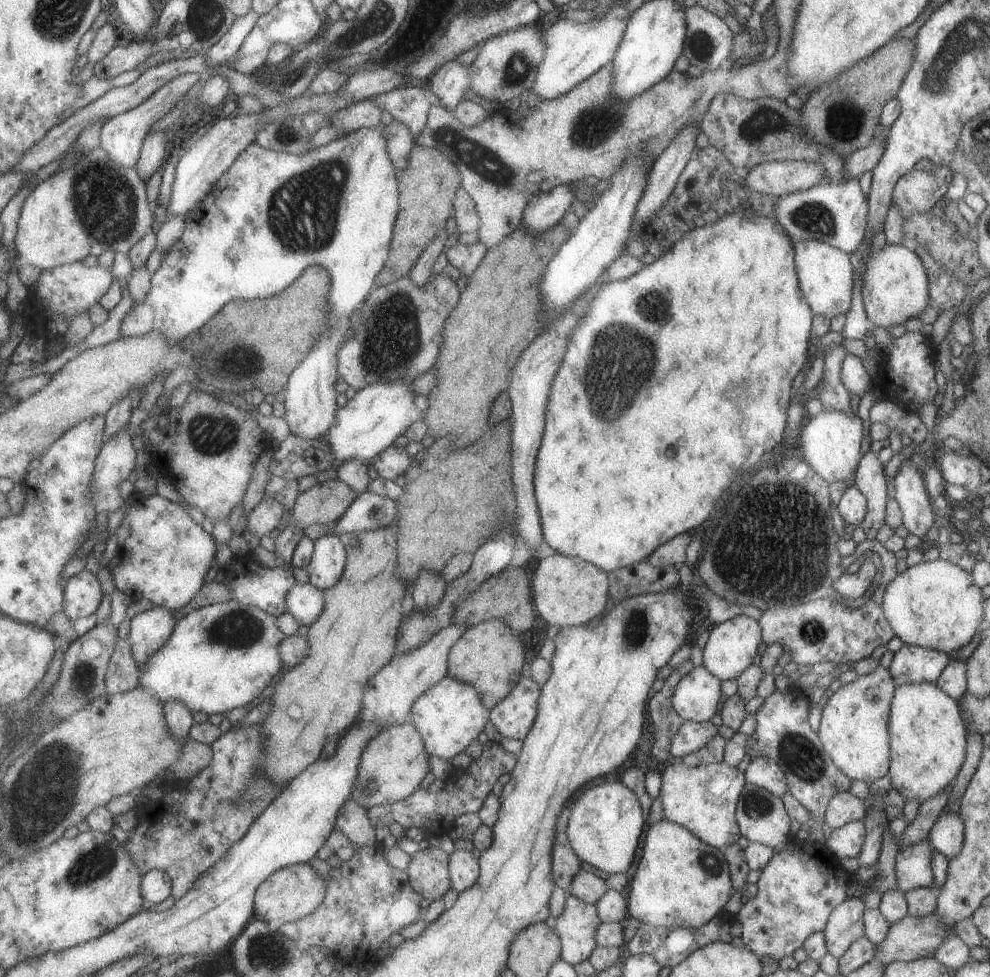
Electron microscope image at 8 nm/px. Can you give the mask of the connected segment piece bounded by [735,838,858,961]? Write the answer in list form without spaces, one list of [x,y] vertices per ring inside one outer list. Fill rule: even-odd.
[[[791,838],[788,844],[778,847],[770,862],[761,870],[757,883],[758,893],[755,898],[745,898],[741,910],[736,914],[736,921],[742,924],[742,938],[745,947],[759,957],[775,958],[779,961],[785,956],[792,956],[808,936],[823,932],[832,910],[849,899],[848,883],[855,885],[856,874],[841,866],[840,860],[825,844],[806,842]]]

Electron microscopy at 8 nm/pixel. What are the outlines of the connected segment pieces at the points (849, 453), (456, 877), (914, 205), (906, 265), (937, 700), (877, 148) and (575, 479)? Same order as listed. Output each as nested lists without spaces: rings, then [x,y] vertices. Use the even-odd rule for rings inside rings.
[[[826,409],[811,415],[808,424],[800,432],[800,449],[804,460],[826,482],[846,482],[855,479],[856,468],[862,460],[861,443],[864,436],[864,424],[858,415],[847,412],[828,412]]]
[[[466,849],[456,850],[451,854],[451,875],[453,888],[464,893],[480,880],[482,872],[481,858]]]
[[[935,166],[930,172],[924,170],[909,170],[897,180],[893,190],[893,203],[898,206],[902,213],[902,218],[908,220],[916,212],[930,212],[938,208],[943,199],[950,182],[952,182],[954,171],[949,166]]]
[[[887,244],[866,262],[861,292],[869,321],[885,329],[918,318],[930,304],[930,282],[922,259],[903,244]]]
[[[930,682],[897,686],[890,706],[890,780],[892,787],[906,798],[924,804],[940,794],[958,776],[966,760],[968,738],[959,700],[950,698]]]
[[[876,129],[872,142],[866,148],[857,150],[844,160],[844,179],[854,180],[868,170],[872,170],[882,158],[885,151],[884,134]]]
[[[742,210],[723,216],[718,222],[690,230],[672,246],[670,252],[656,257],[654,263],[644,265],[642,270],[624,281],[610,281],[596,292],[590,310],[582,316],[580,326],[574,330],[576,334],[572,336],[564,366],[556,376],[538,460],[536,488],[542,508],[543,529],[547,542],[556,552],[580,557],[607,573],[649,558],[668,540],[682,533],[691,533],[708,520],[714,512],[714,502],[722,496],[724,488],[728,488],[740,472],[752,468],[764,459],[766,452],[782,443],[789,402],[794,393],[792,382],[810,358],[808,346],[814,316],[800,290],[792,244],[791,236],[777,220],[758,216],[754,210]],[[642,344],[654,350],[662,348],[664,352],[642,352]]]

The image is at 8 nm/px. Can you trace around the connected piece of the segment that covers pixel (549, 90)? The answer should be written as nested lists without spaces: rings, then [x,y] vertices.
[[[620,4],[614,8],[607,8],[604,17],[591,19],[585,23],[564,17],[555,22],[551,28],[547,28],[548,54],[546,54],[544,64],[540,66],[540,74],[538,74],[534,88],[528,92],[540,96],[542,100],[554,100],[574,90],[597,70],[611,63],[624,38],[628,22],[632,18],[632,12],[628,11],[626,5]]]

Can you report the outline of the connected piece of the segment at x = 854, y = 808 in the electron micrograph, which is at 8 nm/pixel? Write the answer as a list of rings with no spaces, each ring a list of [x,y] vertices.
[[[850,791],[839,792],[832,796],[828,804],[825,823],[835,829],[852,821],[862,821],[866,813],[866,804],[862,798]]]

